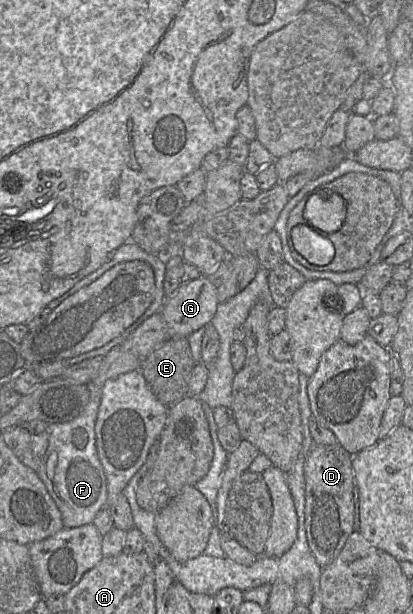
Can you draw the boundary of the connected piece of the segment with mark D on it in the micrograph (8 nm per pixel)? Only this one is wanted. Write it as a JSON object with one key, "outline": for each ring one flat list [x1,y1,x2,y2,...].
{"outline":[[339,443,314,445,306,457,305,476,305,528,309,548,322,568,339,555,354,531,353,489,355,478,353,456]]}

